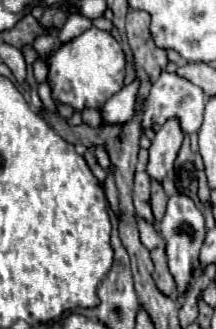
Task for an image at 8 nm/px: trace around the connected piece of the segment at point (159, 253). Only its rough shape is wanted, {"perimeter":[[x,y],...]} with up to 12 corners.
{"perimeter":[[164,245],[152,251],[154,281],[166,297],[176,295]]}

